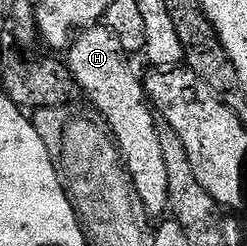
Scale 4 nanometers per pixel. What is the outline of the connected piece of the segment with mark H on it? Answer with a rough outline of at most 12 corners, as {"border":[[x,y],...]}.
{"border":[[76,33],[66,68],[111,130],[148,217],[171,203],[156,114],[117,35]]}

